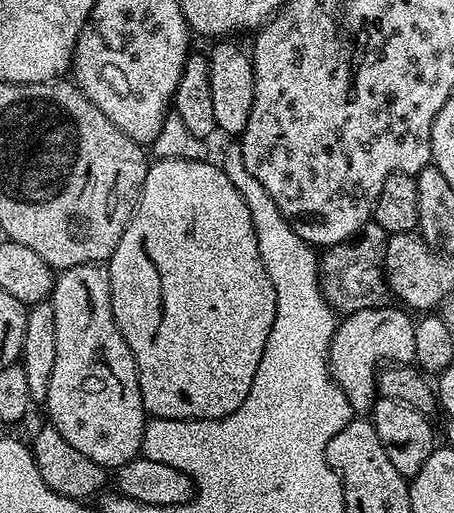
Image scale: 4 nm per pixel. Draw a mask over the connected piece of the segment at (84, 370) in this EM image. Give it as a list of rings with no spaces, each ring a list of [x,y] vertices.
[[[97,263],[63,270],[55,278],[50,300],[54,307],[58,355],[54,355],[54,372],[50,375],[47,420],[60,432],[62,439],[70,443],[70,447],[82,451],[86,459],[94,459],[94,463],[98,463],[104,470],[115,471],[141,452],[146,410],[140,394],[134,355],[130,347],[126,347],[126,339],[122,339],[114,323],[107,268]]]

